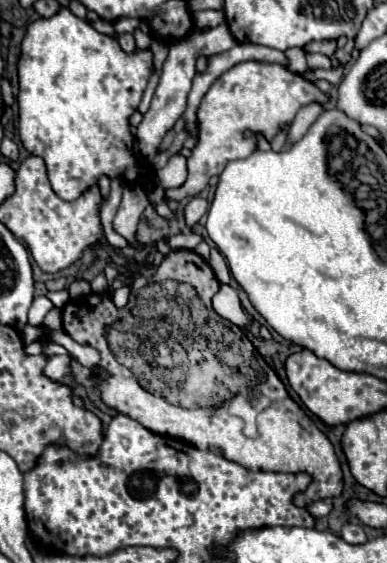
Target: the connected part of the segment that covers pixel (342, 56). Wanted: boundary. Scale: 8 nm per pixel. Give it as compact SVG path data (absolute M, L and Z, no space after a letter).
M350 39L343 48L337 49L330 59L336 59L338 64L346 65L351 60L354 49L354 39Z

